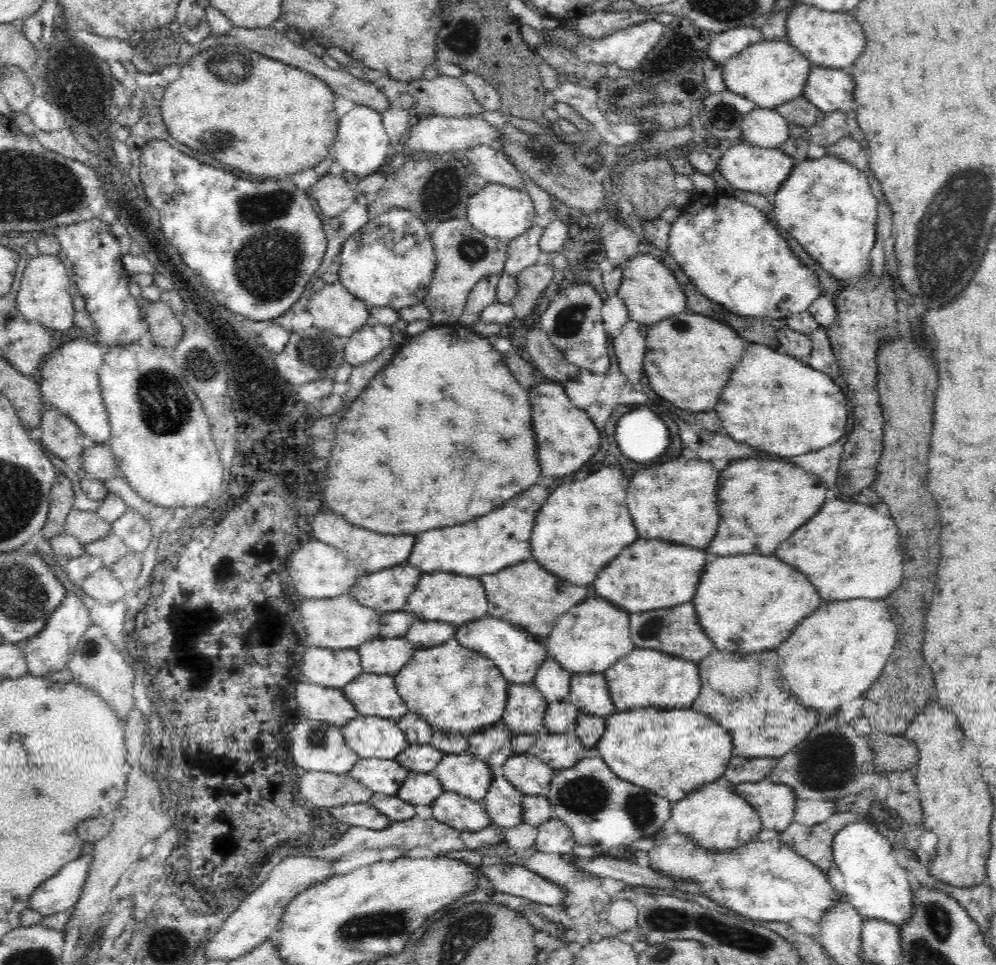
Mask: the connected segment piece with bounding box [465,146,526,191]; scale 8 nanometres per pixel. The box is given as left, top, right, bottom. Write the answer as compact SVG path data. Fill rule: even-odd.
M478 146L468 150L465 157L473 164L474 172L484 177L487 183L498 183L508 188L525 190L525 180L514 163L494 147Z

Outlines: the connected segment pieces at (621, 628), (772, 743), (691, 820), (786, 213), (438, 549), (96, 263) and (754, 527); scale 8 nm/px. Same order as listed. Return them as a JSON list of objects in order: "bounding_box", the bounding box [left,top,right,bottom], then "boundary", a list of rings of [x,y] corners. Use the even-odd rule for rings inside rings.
[{"bounding_box":[544,592,635,673],"boundary":[[[590,592],[584,602],[576,604],[574,608],[570,608],[568,612],[564,612],[557,618],[544,645],[547,648],[547,654],[571,673],[603,673],[616,660],[620,660],[630,650],[635,649],[634,641],[630,640],[628,614],[594,592]]]},{"bounding_box":[692,650,818,759],"boundary":[[[714,650],[710,652],[710,656],[706,656],[706,660],[700,662],[698,668],[702,678],[702,692],[692,708],[710,714],[722,728],[730,730],[734,756],[770,756],[779,759],[790,752],[790,748],[800,744],[818,722],[818,714],[814,712],[814,708],[806,708],[800,716],[794,718],[794,708],[798,708],[800,712],[800,708],[804,706],[794,698],[792,692],[788,692],[788,684],[780,676],[778,656],[774,650],[746,653],[746,656]],[[726,662],[730,662],[730,682],[726,686],[712,686],[710,672]]]},{"bounding_box":[670,780,762,852],"boundary":[[[714,780],[712,784],[694,788],[686,796],[672,803],[670,823],[702,848],[724,852],[726,848],[738,848],[762,831],[760,815],[752,805],[742,798],[729,781]]]},{"bounding_box":[771,155,878,280],"boundary":[[[825,155],[818,160],[805,159],[794,164],[786,180],[776,192],[771,212],[772,219],[784,234],[792,236],[803,249],[832,276],[838,280],[853,280],[871,266],[870,252],[876,240],[876,218],[878,201],[870,192],[866,173],[853,164],[833,155]]]},{"bounding_box":[408,486,548,576],"boundary":[[[532,486],[524,492],[524,500],[510,500],[504,508],[498,508],[486,516],[480,516],[472,522],[452,526],[452,528],[438,528],[424,534],[418,534],[416,546],[408,558],[412,566],[418,566],[424,572],[444,570],[454,574],[466,574],[466,576],[482,576],[482,574],[494,574],[506,566],[518,564],[532,558],[530,538],[535,523],[534,512],[536,508],[532,502],[542,504],[548,496],[546,486]],[[484,552],[484,554],[476,554]],[[502,552],[502,554],[492,554]]]},{"bounding_box":[52,217,148,347],"boundary":[[[99,217],[79,221],[52,231],[61,249],[57,254],[65,264],[71,281],[76,282],[77,292],[84,297],[85,308],[94,319],[94,330],[100,334],[94,338],[102,347],[136,342],[148,332],[142,319],[142,301],[128,293],[128,276],[121,261],[118,238],[110,232],[110,226]]]},{"bounding_box":[708,458,826,556],"boundary":[[[754,458],[734,460],[720,472],[718,482],[718,506],[720,524],[708,552],[718,556],[732,554],[772,554],[794,530],[798,530],[810,514],[818,512],[826,500],[826,484],[814,474],[804,472],[798,466],[786,462],[758,462]],[[794,504],[794,506],[784,506]]]}]

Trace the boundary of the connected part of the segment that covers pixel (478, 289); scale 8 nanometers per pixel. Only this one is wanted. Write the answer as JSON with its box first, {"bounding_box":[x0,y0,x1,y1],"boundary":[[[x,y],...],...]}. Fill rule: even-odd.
{"bounding_box":[457,274,501,326],"boundary":[[[488,274],[482,276],[480,280],[472,288],[470,296],[467,298],[464,310],[460,314],[457,323],[462,326],[472,326],[481,318],[481,312],[496,300],[496,284],[501,274]]]}

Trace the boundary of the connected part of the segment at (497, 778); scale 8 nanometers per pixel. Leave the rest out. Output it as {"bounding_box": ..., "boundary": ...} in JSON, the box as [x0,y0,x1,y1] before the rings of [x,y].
{"bounding_box":[482,769,523,828],"boundary":[[[503,769],[492,772],[492,782],[482,804],[492,821],[504,828],[521,824],[523,792],[514,788],[505,777]]]}

